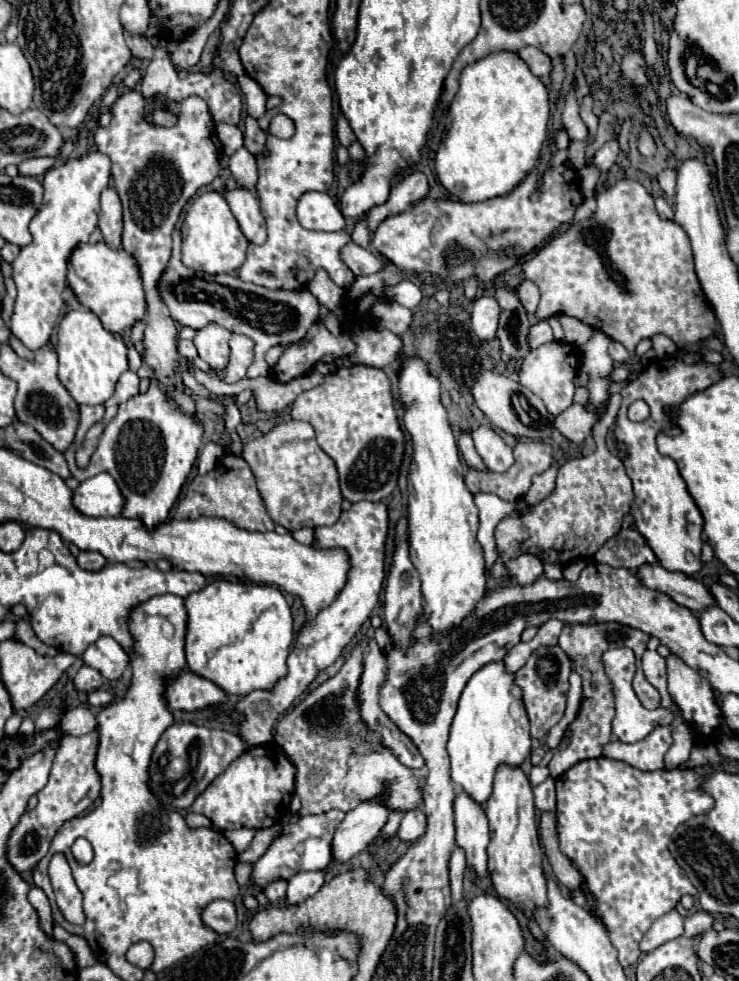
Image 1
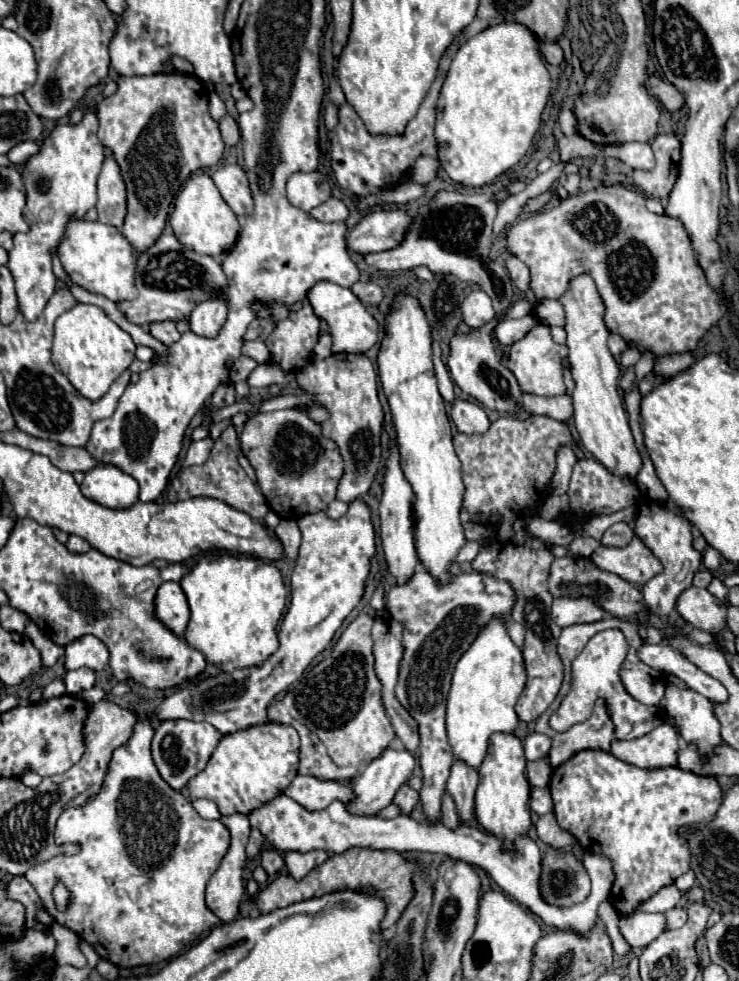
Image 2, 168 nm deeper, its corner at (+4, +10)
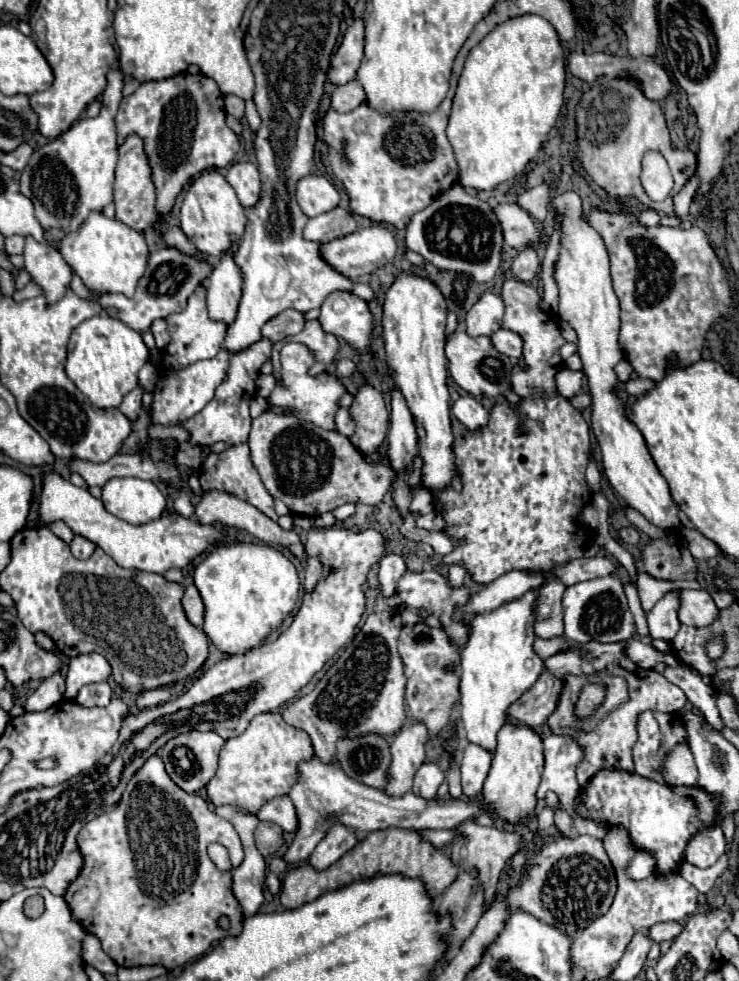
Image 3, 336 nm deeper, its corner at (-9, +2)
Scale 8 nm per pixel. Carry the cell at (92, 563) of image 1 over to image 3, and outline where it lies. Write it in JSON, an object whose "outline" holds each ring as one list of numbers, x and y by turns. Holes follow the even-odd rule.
{"outline":[[74,536,72,544,70,544,70,550,72,550,72,554,74,554,76,558,88,560,88,558,94,554,96,544,92,544,90,540,86,540,86,538,82,538,82,536]]}

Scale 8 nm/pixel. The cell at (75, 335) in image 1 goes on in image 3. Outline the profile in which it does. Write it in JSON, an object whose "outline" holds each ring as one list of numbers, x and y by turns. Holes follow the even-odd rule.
{"outline":[[100,314,84,320,74,328,68,342,68,362,66,374,76,384,76,388,98,408,116,408,122,398,136,388,138,372,148,360,148,348,142,336,124,326,120,320]]}

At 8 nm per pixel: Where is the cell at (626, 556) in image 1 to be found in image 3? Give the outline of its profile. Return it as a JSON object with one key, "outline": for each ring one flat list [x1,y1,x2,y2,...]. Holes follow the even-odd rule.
{"outline":[[626,526,626,528,620,528,620,540,626,544,626,546,636,546,640,542,640,532,634,528,634,526]]}

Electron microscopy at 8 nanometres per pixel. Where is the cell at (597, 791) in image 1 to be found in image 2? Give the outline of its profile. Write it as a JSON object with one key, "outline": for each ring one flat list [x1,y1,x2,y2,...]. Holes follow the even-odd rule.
{"outline":[[583,750,555,768,551,774,549,790,559,826,571,832,585,852,603,854,613,862,615,884,611,900,621,916,631,914,641,900,647,900,661,886,675,882,677,876,689,870,689,846,679,834,679,828,691,826,693,822,701,822,701,828,705,828,715,818,723,798,721,786,713,776,699,776,677,766,643,770,625,764,603,750]]}

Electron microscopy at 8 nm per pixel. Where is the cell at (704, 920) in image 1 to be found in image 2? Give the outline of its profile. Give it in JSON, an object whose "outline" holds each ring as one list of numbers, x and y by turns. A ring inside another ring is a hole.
{"outline":[[673,908,673,910,669,910,665,914,665,918,667,918,667,928,669,930,681,928,685,924,685,920,687,920,687,912,685,912,685,908]]}

